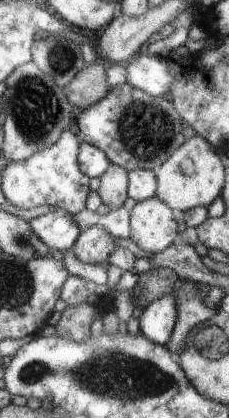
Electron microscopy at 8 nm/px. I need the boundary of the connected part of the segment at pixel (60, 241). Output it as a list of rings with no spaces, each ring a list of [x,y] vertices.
[[[54,208],[48,215],[40,216],[30,223],[36,235],[58,251],[75,247],[83,235],[82,227],[74,219],[74,214],[66,209]]]

